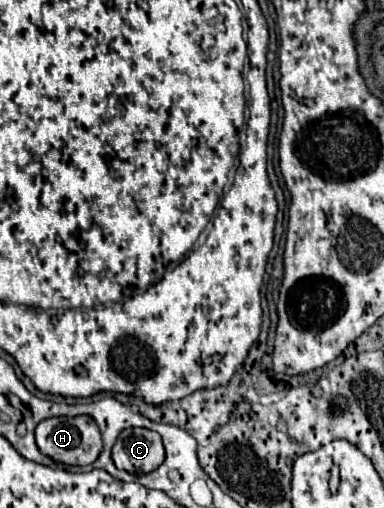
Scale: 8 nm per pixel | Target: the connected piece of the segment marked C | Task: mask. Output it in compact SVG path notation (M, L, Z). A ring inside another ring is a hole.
M146 428L122 430L112 448L112 460L118 470L148 474L164 462L162 438L158 432Z

